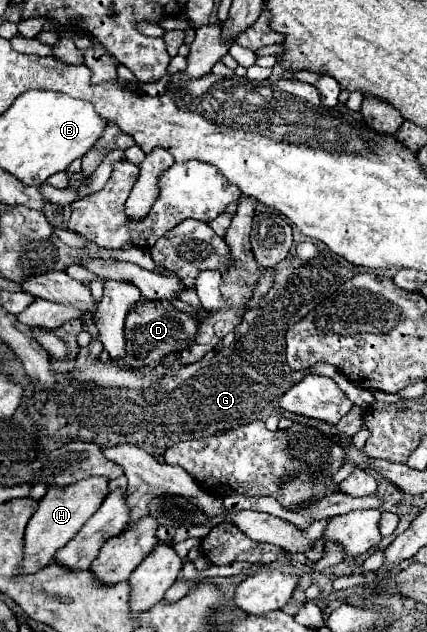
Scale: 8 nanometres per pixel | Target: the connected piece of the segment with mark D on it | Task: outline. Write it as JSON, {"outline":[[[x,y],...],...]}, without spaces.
{"outline":[[[140,300],[136,302],[136,308],[126,314],[124,338],[128,356],[116,364],[126,368],[144,368],[150,362],[160,362],[168,354],[186,350],[186,346],[190,346],[198,336],[198,330],[200,322],[188,312],[174,308],[172,300]]]}

